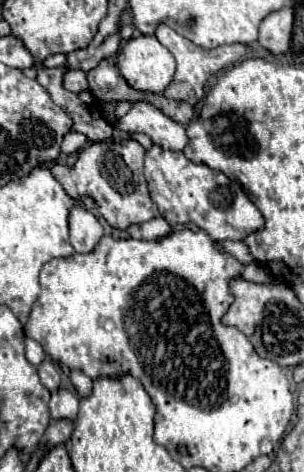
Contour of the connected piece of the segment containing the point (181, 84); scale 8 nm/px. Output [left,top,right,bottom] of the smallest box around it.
[155,24,245,106]

